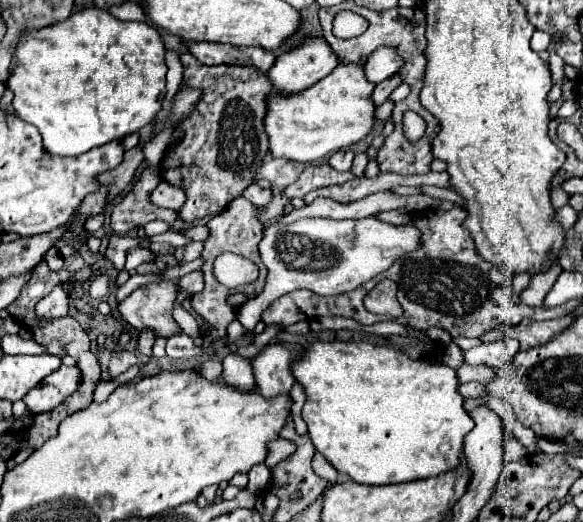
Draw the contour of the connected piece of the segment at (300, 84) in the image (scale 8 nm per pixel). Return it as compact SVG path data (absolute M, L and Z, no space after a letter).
M313 38L313 40L307 40L305 44L301 44L299 50L293 50L293 52L287 52L287 54L279 56L277 58L277 64L267 72L267 78L269 78L269 82L271 82L271 86L273 86L273 90L277 94L293 96L293 94L299 94L305 88L311 88L313 84L317 84L317 80L321 80L329 72L333 72L333 68L337 64L339 64L337 62L337 56L329 48L329 44L325 40Z

